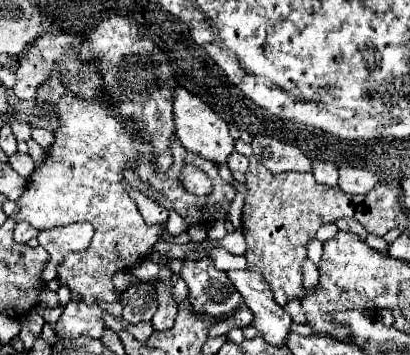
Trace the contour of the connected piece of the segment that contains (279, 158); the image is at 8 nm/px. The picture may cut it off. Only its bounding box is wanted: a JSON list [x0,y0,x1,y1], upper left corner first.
[253,135,311,173]

